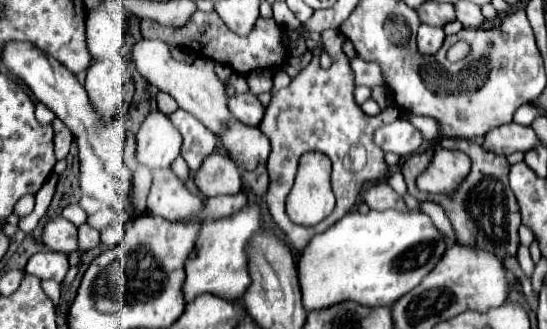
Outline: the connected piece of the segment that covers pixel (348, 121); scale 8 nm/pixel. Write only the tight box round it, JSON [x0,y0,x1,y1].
[260,30,400,252]

